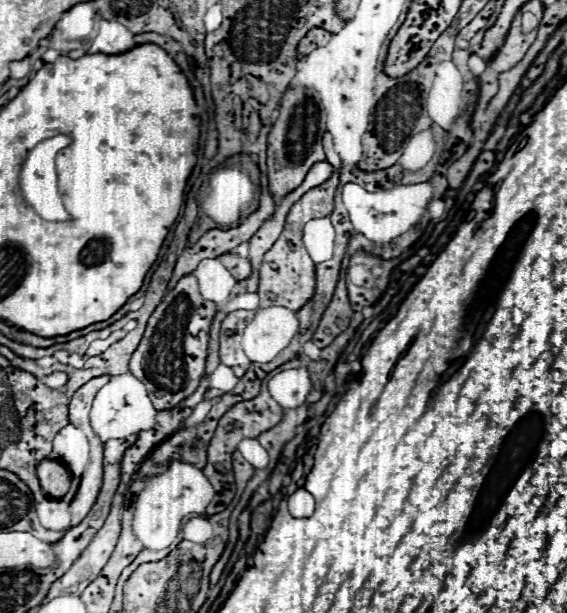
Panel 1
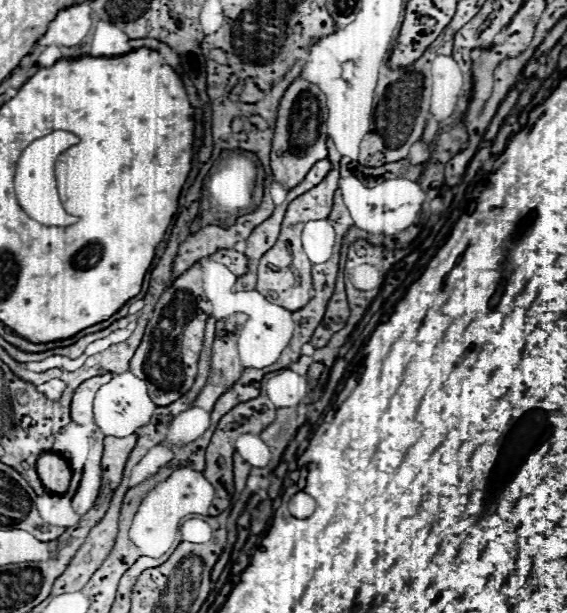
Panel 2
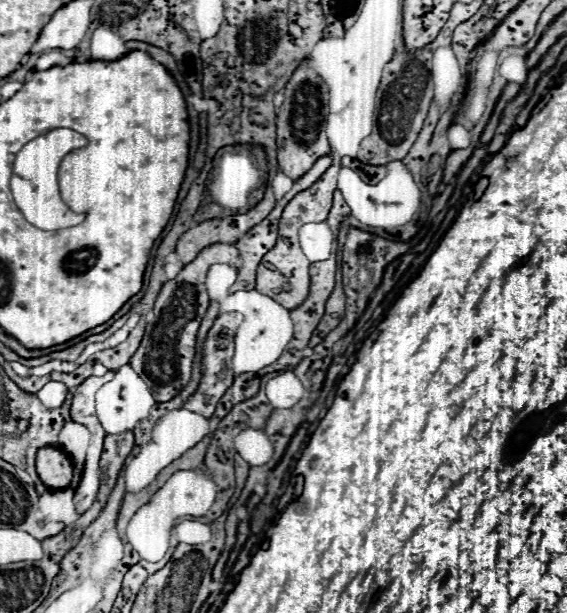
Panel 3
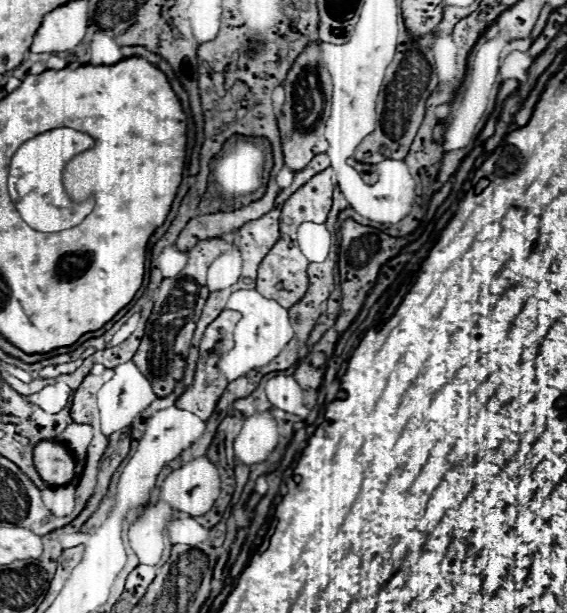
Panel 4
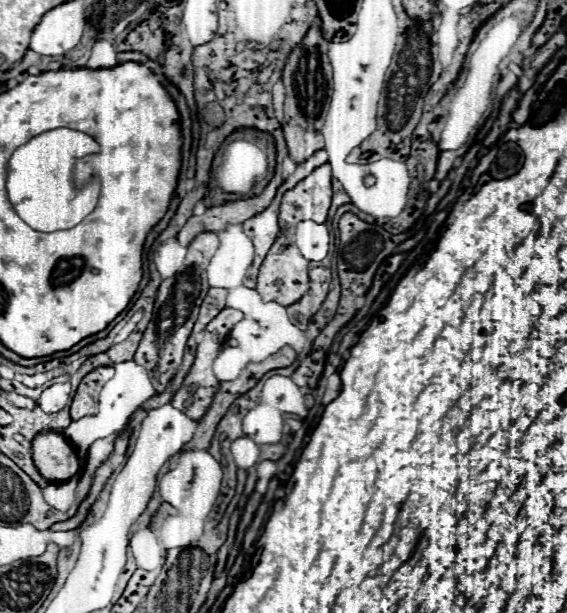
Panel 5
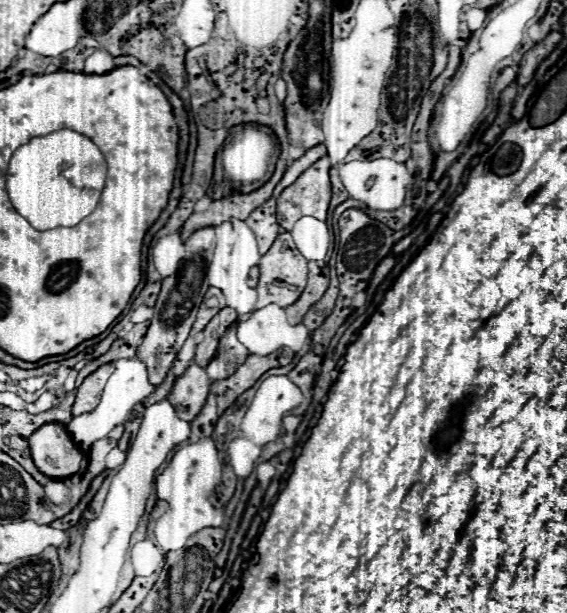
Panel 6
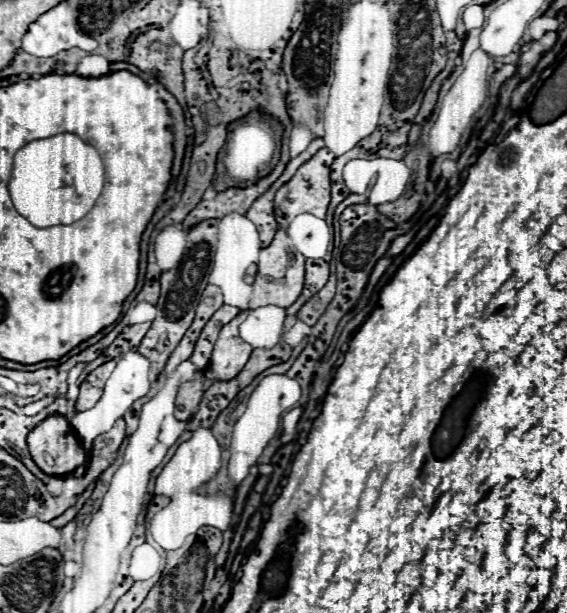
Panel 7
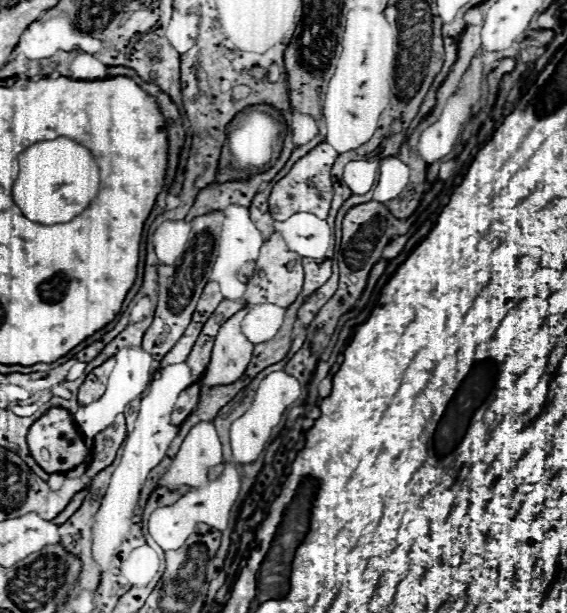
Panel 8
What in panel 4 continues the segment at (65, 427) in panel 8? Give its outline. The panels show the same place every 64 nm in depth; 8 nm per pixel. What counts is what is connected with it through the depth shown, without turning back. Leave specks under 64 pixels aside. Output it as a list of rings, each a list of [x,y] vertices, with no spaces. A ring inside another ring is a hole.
[[[40,440],[34,446],[34,464],[42,480],[50,486],[64,486],[74,478],[76,460],[60,440]]]

